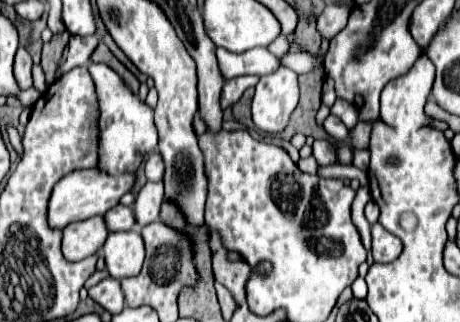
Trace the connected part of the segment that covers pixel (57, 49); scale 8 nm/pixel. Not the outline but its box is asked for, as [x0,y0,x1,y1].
[42,33,70,85]

